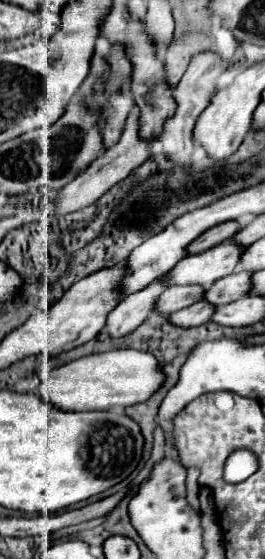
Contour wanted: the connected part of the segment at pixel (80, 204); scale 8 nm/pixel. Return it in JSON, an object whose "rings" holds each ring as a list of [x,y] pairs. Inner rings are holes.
{"rings":[[[133,106],[133,110],[129,112],[129,118],[127,118],[127,126],[125,126],[125,132],[121,136],[121,142],[115,144],[115,148],[109,148],[105,152],[105,156],[97,156],[95,162],[91,162],[85,170],[79,172],[79,176],[75,176],[75,180],[71,180],[67,184],[67,188],[61,188],[55,198],[55,206],[59,208],[59,214],[67,214],[67,212],[73,212],[73,210],[79,210],[79,208],[85,208],[85,206],[91,206],[95,200],[99,200],[111,186],[119,184],[121,180],[125,180],[135,168],[139,168],[149,156],[151,156],[151,148],[153,144],[151,142],[143,142],[139,138],[139,108]]]}

